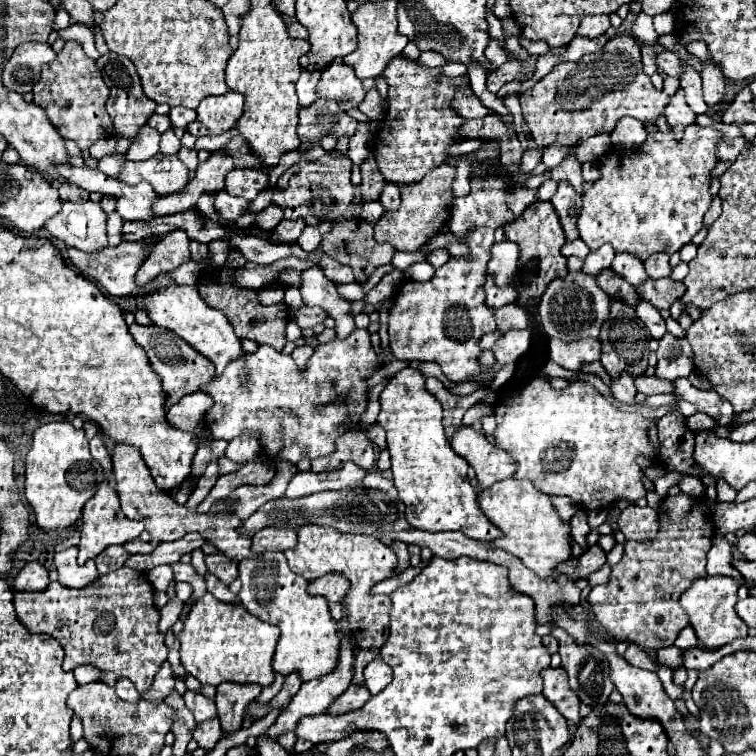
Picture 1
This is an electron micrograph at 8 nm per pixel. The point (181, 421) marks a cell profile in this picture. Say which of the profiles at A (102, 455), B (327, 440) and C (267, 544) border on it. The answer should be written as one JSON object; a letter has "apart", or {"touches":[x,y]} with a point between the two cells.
{"A":"apart","B":{"touches":[209,408]},"C":"apart"}

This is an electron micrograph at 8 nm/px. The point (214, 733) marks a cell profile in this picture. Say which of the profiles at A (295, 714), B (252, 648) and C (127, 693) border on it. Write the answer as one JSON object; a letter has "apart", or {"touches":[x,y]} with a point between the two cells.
{"A":"apart","B":"apart","C":"apart"}

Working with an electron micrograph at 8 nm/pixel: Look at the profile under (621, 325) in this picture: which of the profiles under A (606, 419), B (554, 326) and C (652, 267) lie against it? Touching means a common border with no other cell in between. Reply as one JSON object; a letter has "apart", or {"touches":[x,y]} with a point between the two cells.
{"A":"apart","B":{"touches":[606,319]},"C":"apart"}

